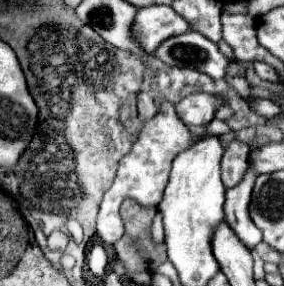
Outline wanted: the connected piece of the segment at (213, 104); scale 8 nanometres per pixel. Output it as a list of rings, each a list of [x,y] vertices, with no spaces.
[[[193,93],[177,103],[177,115],[185,125],[207,125],[217,109],[225,105],[227,99],[223,95],[211,95],[211,93]]]

